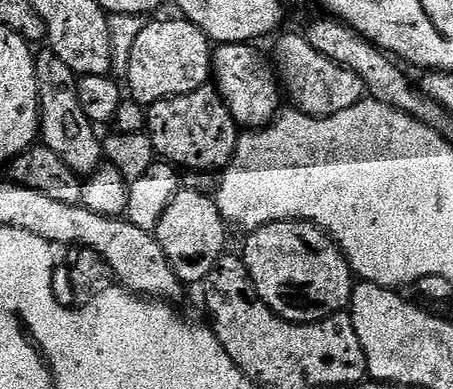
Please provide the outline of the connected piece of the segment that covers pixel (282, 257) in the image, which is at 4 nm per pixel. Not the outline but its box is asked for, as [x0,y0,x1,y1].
[242,221,354,325]

